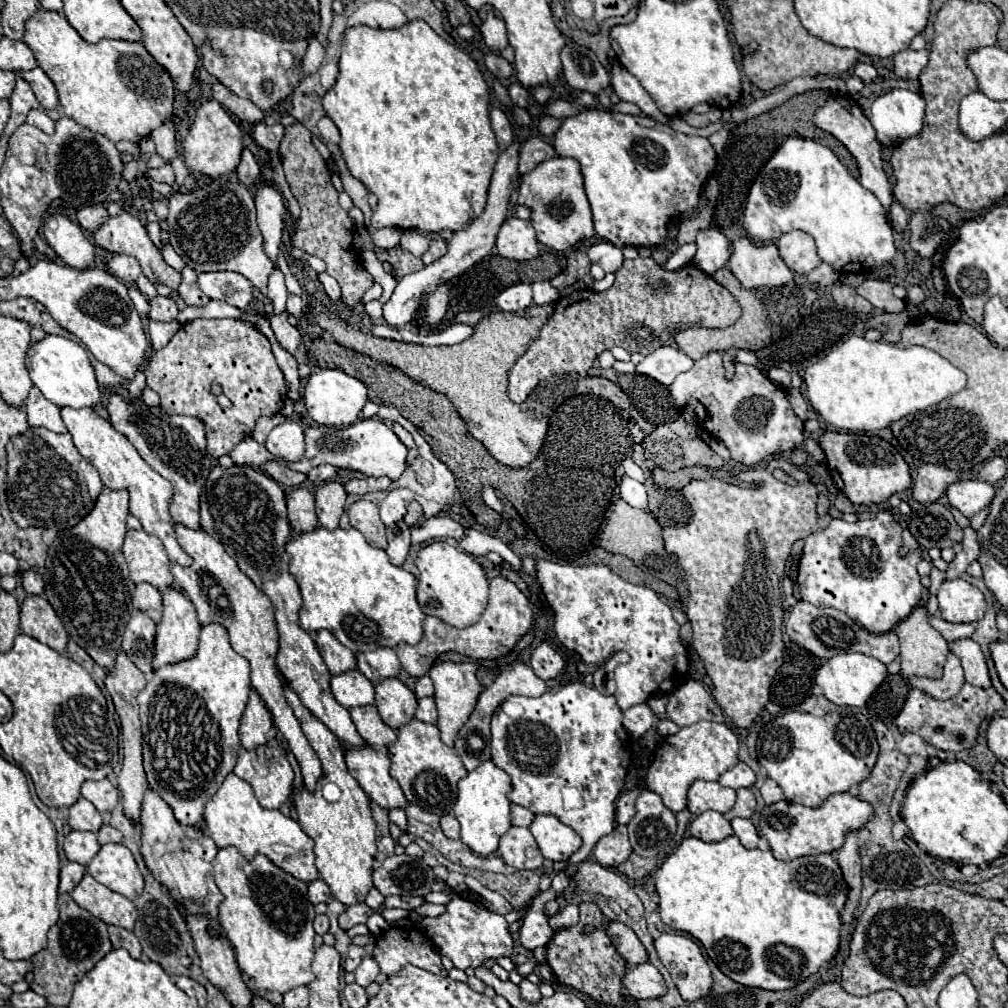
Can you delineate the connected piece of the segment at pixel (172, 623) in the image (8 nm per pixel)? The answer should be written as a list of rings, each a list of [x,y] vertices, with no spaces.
[[[167,587],[163,591],[163,619],[157,625],[157,635],[155,635],[153,669],[195,657],[197,645],[199,645],[199,631],[201,631],[201,623],[197,619],[197,613],[195,613],[195,607],[191,605],[191,601],[181,591]]]

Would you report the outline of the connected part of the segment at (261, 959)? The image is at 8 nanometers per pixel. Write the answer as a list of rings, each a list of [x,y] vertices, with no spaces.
[[[235,847],[219,849],[219,853],[213,861],[213,867],[215,867],[215,883],[225,897],[219,903],[217,919],[227,935],[227,939],[231,939],[231,945],[233,945],[235,957],[237,957],[237,965],[243,971],[243,975],[251,979],[253,989],[287,993],[299,985],[309,985],[315,979],[315,975],[311,973],[311,961],[315,955],[315,947],[313,947],[315,909],[307,897],[307,883],[295,879],[293,875],[287,875],[283,869],[273,865],[263,855],[257,855],[253,861],[247,861],[239,855],[239,851]]]

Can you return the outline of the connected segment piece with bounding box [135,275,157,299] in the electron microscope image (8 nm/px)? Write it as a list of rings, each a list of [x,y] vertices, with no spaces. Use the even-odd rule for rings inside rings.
[[[141,275],[139,279],[137,279],[137,289],[147,297],[147,299],[153,299],[153,297],[157,297],[157,289],[155,289],[155,285],[145,277],[145,275]]]

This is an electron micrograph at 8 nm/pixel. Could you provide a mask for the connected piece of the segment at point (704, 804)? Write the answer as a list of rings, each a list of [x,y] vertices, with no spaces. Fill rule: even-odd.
[[[695,781],[689,789],[687,799],[689,799],[687,809],[693,815],[701,815],[707,809],[727,813],[735,805],[735,791],[729,787],[723,787],[719,783]]]

